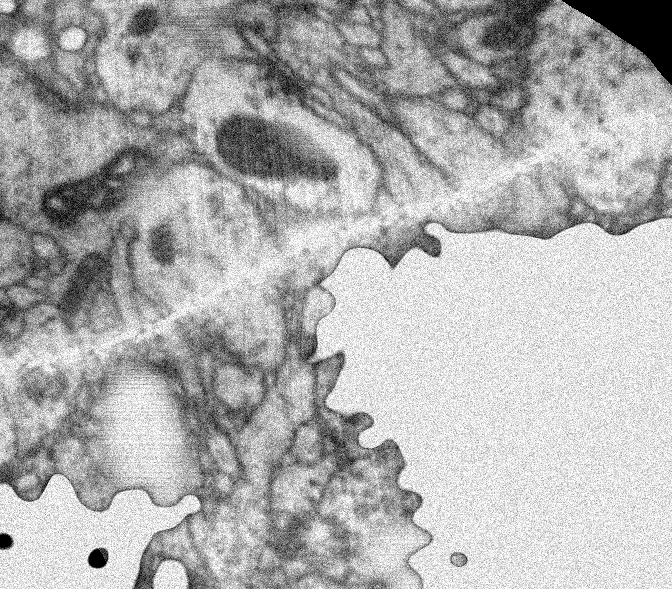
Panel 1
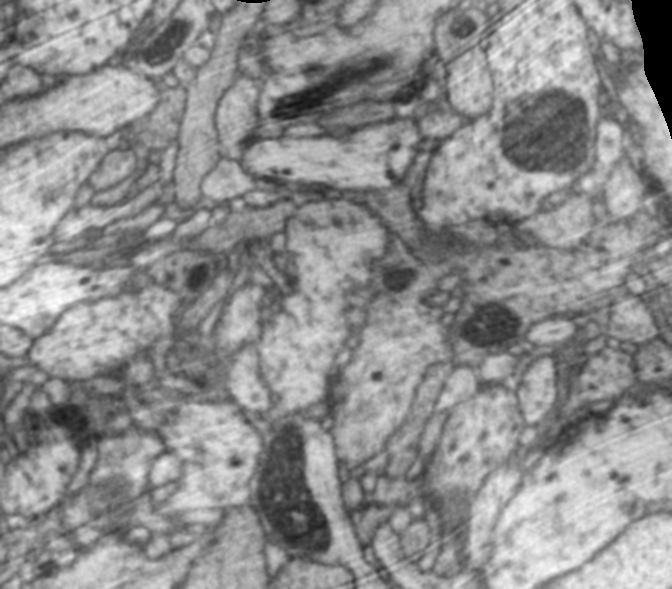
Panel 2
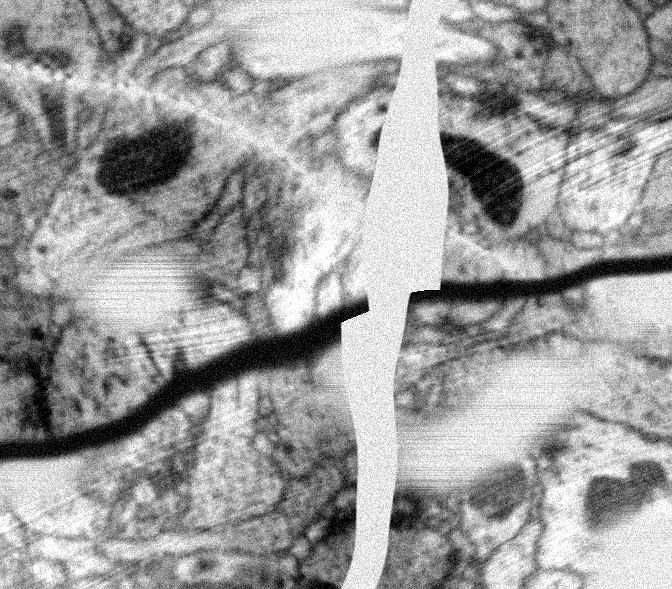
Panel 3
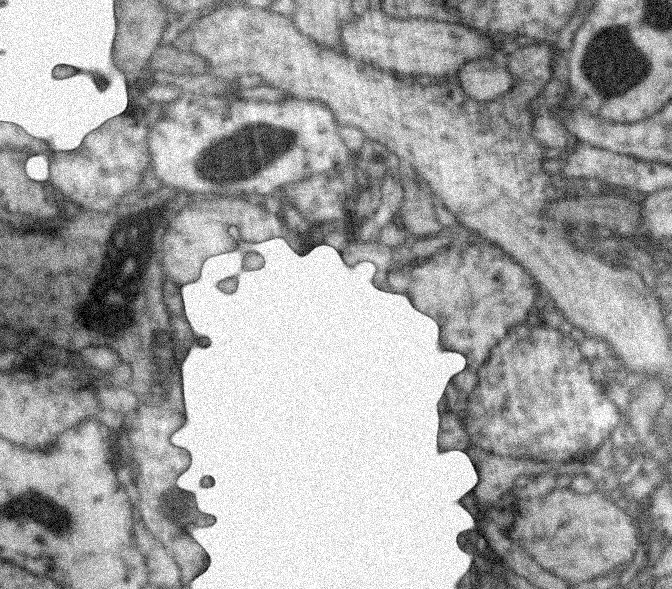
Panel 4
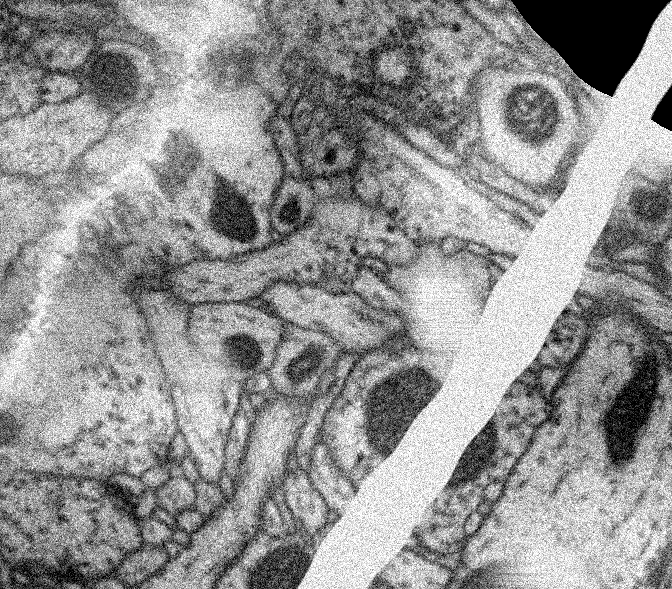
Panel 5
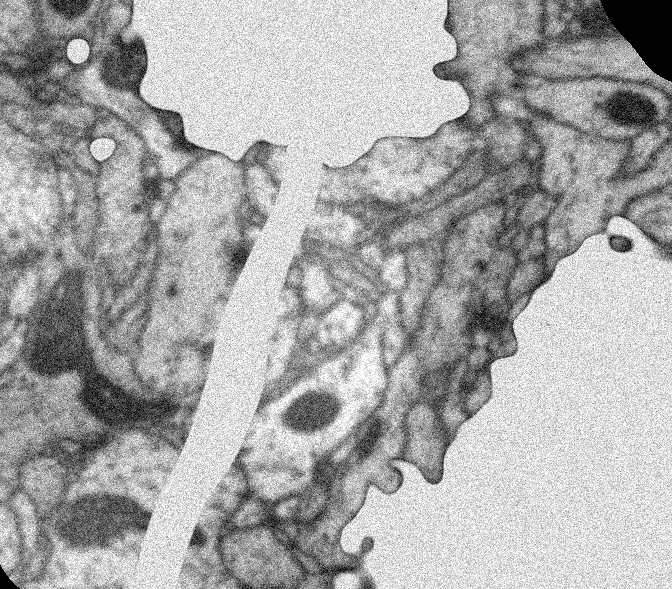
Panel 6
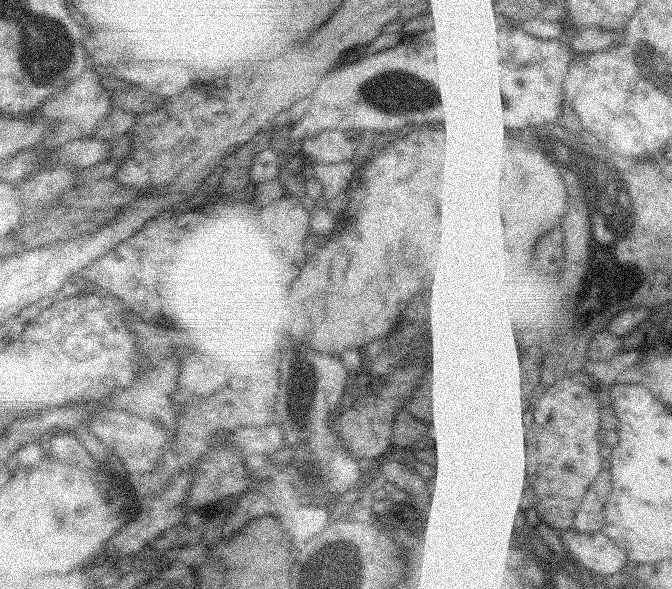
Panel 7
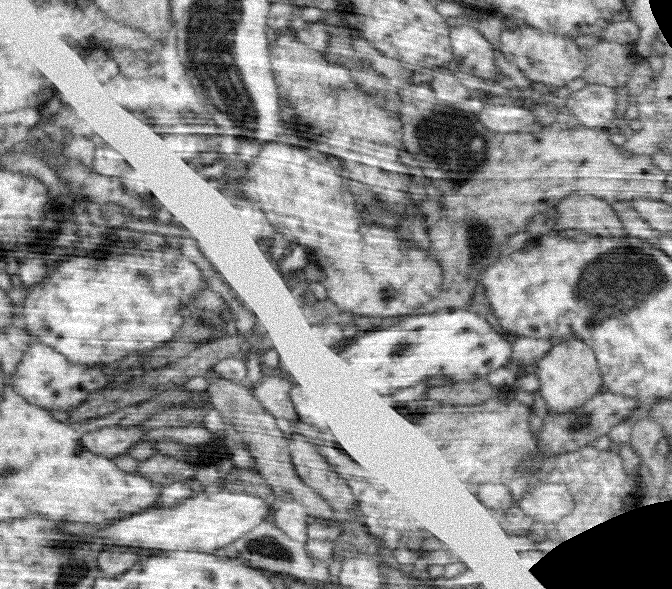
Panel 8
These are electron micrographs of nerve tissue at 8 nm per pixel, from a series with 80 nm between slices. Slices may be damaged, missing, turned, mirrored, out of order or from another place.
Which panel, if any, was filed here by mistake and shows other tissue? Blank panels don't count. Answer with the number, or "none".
5

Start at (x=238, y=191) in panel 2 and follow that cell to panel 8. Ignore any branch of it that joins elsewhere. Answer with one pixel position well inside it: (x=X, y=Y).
(x=273, y=395)

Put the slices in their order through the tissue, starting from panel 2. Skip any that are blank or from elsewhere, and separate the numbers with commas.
2, 8, 6, 7, 4, 1, 3

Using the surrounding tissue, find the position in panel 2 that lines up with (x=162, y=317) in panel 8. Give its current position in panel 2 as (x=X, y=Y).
(x=162, y=303)

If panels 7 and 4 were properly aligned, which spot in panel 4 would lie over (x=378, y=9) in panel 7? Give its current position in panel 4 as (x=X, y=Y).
(x=261, y=62)

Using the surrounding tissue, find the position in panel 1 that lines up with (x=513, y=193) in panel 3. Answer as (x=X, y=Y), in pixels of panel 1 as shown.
(x=231, y=133)

